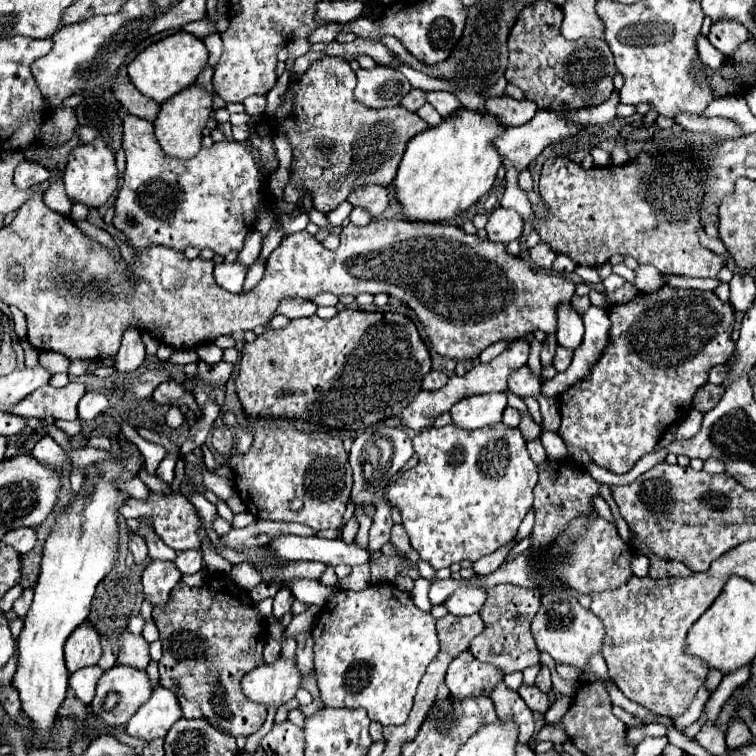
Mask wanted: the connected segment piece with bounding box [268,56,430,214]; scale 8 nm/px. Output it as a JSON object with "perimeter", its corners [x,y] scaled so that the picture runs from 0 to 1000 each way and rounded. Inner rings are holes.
{"perimeter":[[[429,74],[413,82],[397,106],[384,108],[376,138],[354,156],[360,175],[376,175],[389,201],[389,230],[384,233],[381,249],[376,249],[376,265],[381,270],[394,270],[402,251],[410,254],[415,275],[434,283],[471,246],[513,246],[524,233],[540,185],[569,169],[534,140],[489,146],[471,138],[466,127],[468,114],[471,101],[463,85],[447,74]],[[394,238],[402,241],[399,249],[394,249]]]}

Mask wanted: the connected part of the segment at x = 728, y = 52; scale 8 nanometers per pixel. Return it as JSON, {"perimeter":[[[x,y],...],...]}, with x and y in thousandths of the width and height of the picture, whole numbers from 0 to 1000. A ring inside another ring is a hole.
{"perimeter":[[[950,26],[947,32],[942,32],[939,45],[937,45],[937,53],[960,77],[968,77],[974,71],[976,61],[989,53],[989,42],[984,42],[984,34],[981,32],[963,29],[963,26]]]}

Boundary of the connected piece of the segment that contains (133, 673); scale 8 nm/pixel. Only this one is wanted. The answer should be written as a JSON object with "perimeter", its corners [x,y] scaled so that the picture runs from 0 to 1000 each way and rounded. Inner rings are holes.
{"perimeter":[[[151,878],[132,894],[122,937],[143,960],[159,960],[172,952],[172,947],[201,921],[201,915],[204,910],[193,886]],[[146,918],[153,918],[156,926],[151,934],[140,937]]]}

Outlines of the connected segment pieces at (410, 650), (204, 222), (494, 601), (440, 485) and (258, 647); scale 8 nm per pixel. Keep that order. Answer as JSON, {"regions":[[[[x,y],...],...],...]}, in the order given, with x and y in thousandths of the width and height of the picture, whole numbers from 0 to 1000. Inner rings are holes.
{"regions":[[[[447,780],[434,804],[423,807],[421,823],[413,831],[415,841],[415,884],[421,897],[421,910],[429,934],[458,934],[458,937],[484,937],[489,952],[503,958],[532,958],[540,950],[550,910],[566,884],[566,878],[579,868],[579,841],[577,820],[569,810],[558,810],[537,786],[505,786],[476,780]]],[[[172,151],[164,156],[161,185],[167,225],[148,296],[183,336],[198,325],[220,325],[235,333],[259,325],[265,331],[278,328],[291,339],[320,331],[323,315],[336,304],[341,291],[341,275],[352,265],[354,270],[360,267],[352,235],[328,188],[294,185],[278,196],[267,196],[251,212],[238,212],[214,201],[201,161]]],[[[659,772],[656,778],[643,780],[646,794],[635,807],[640,820],[640,833],[622,849],[622,862],[635,873],[656,881],[667,892],[693,886],[698,881],[714,878],[714,862],[701,839],[701,823],[712,810],[717,783],[704,783],[680,772]]],[[[659,558],[635,569],[608,569],[595,561],[587,566],[566,566],[553,571],[545,587],[553,601],[553,614],[529,624],[513,640],[511,651],[516,667],[529,675],[532,696],[545,725],[558,741],[563,741],[574,754],[582,754],[611,741],[630,743],[680,714],[690,685],[704,672],[704,648],[712,635],[712,619],[701,608],[696,585],[685,566]]],[[[280,762],[265,778],[251,778],[246,772],[235,772],[235,775],[243,778],[230,778],[225,794],[214,802],[206,802],[201,810],[214,849],[214,870],[209,876],[212,907],[228,910],[238,921],[243,950],[272,950],[280,960],[307,974],[315,971],[331,974],[339,966],[344,966],[344,960],[352,952],[352,931],[328,926],[317,907],[323,892],[349,878],[347,857],[352,852],[352,825],[349,825],[349,815],[341,807],[341,796],[333,794],[328,783],[312,778],[296,762]]]]}

